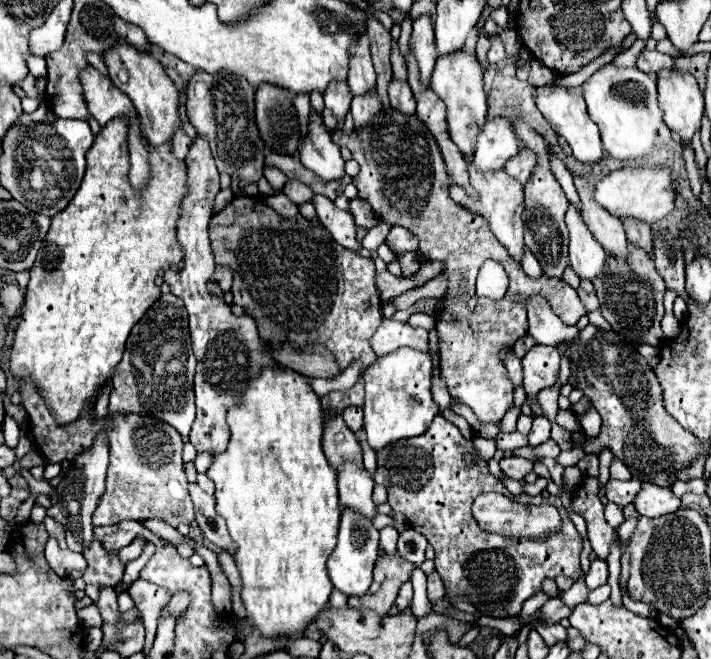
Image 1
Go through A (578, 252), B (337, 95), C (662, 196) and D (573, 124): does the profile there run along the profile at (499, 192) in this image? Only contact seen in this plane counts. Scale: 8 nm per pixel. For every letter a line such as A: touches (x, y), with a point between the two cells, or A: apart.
A: apart
B: apart
C: apart
D: apart

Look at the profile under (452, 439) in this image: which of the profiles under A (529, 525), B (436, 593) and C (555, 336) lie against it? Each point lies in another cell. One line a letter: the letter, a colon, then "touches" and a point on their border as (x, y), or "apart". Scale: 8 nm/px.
A: touches (513, 536)
B: touches (441, 581)
C: apart

